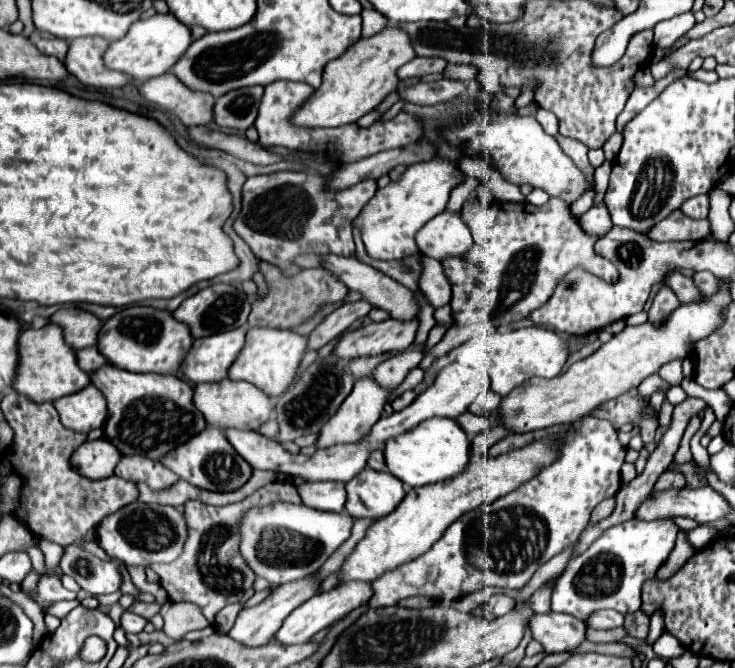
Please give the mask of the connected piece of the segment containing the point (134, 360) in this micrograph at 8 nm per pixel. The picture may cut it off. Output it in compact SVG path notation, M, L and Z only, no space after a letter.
M126 307L110 317L102 331L98 349L100 353L116 367L132 371L132 373L158 373L158 375L174 375L184 379L180 367L184 363L186 353L190 351L194 339L186 323L180 323L168 311L152 309L152 307Z

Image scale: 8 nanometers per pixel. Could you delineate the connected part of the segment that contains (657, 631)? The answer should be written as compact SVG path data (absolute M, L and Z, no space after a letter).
M656 609L652 615L650 615L650 633L646 637L648 643L654 643L664 631L664 611L662 609Z

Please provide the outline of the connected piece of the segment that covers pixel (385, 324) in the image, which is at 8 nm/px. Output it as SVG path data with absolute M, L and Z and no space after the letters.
M386 319L382 323L370 323L352 333L344 333L334 349L340 357L364 357L380 355L386 351L402 351L414 343L418 331L418 321Z

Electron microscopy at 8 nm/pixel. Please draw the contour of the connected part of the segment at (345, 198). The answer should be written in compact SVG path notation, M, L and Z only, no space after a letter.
M278 171L270 175L254 175L248 177L242 187L242 213L234 221L234 231L252 247L258 259L280 267L286 275L294 275L300 271L292 263L298 255L354 255L352 221L374 197L374 193L374 179L366 179L338 193L330 193L324 189L324 179L318 173Z

